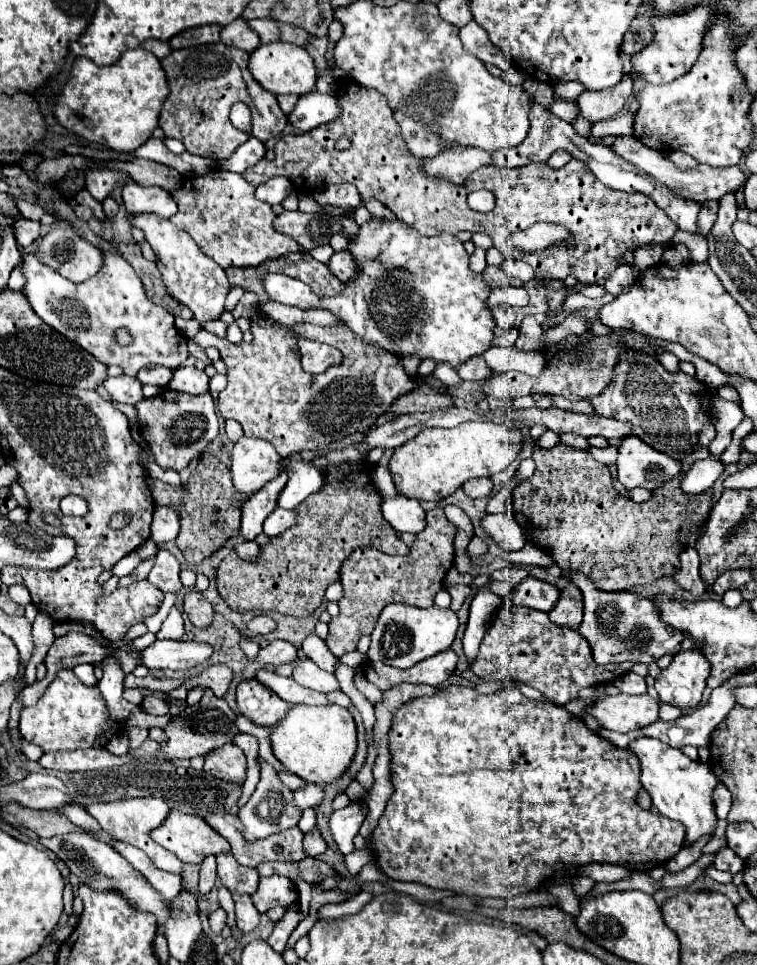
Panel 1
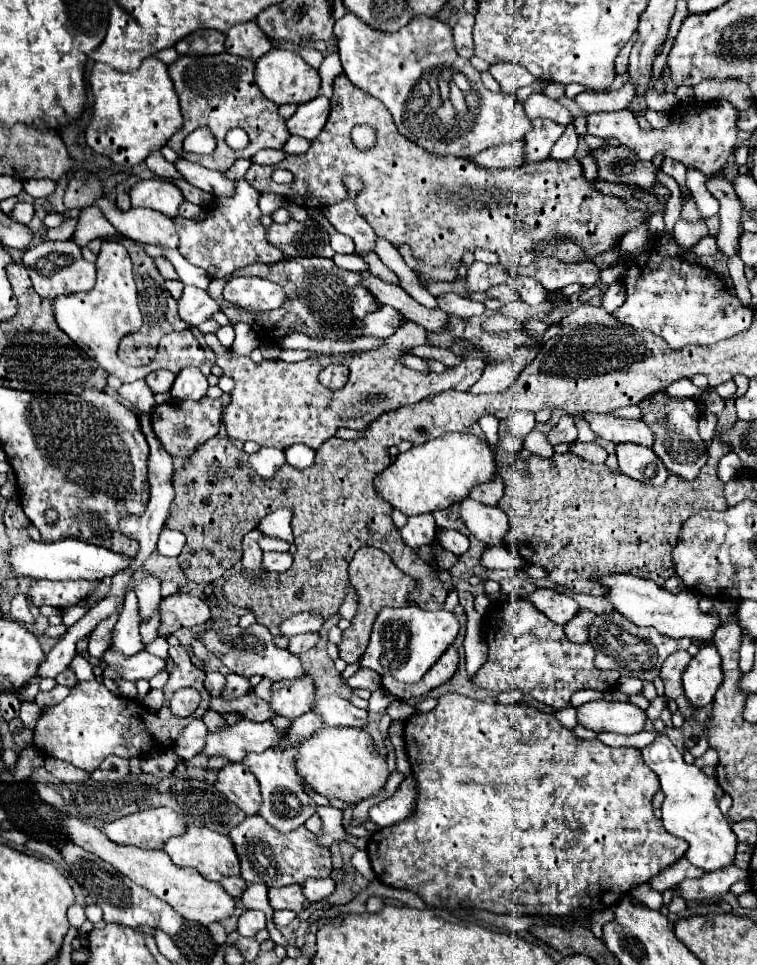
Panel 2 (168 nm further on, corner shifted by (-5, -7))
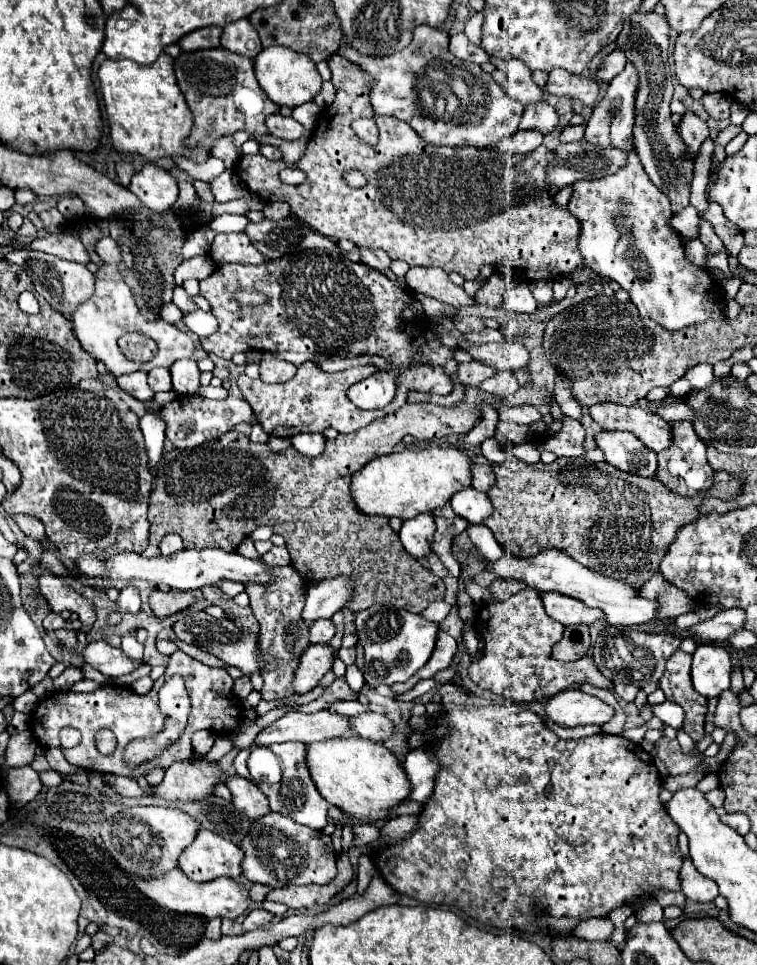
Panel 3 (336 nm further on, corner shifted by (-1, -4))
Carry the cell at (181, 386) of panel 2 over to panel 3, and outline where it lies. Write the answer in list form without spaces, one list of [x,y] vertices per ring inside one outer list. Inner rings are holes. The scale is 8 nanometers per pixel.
[[[178,359],[172,367],[172,385],[178,395],[192,395],[200,387],[200,371],[194,359]]]

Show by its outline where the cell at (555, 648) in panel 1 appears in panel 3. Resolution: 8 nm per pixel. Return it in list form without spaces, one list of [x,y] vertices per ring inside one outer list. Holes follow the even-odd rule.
[[[526,587],[518,595],[512,595],[502,603],[488,603],[476,613],[474,627],[484,641],[482,657],[470,665],[470,679],[496,695],[504,695],[516,703],[530,703],[554,697],[556,693],[590,683],[596,687],[610,687],[612,681],[606,681],[592,663],[592,659],[582,657],[574,663],[562,663],[552,659],[552,645],[562,639],[564,625],[548,617],[540,591]]]

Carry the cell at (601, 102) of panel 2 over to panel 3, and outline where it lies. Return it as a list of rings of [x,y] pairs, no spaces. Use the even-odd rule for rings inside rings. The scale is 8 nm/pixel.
[[[552,69],[548,73],[546,89],[550,91],[550,95],[580,99],[586,105],[594,105],[598,97],[596,79],[584,77],[584,75],[572,75],[566,69]]]

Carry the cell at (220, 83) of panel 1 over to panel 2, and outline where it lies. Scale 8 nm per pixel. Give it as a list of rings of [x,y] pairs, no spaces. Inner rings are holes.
[[[222,52],[214,56],[180,56],[174,64],[168,66],[168,74],[174,82],[176,94],[180,98],[180,108],[184,116],[184,126],[168,140],[168,146],[182,158],[196,162],[200,166],[226,172],[238,158],[250,158],[264,148],[284,148],[290,132],[286,120],[278,114],[278,106],[262,96],[254,84],[254,62],[250,58],[238,58],[234,54]],[[196,128],[210,128],[216,138],[216,148],[208,156],[188,154],[182,148],[184,138]],[[232,128],[242,128],[250,136],[250,144],[244,150],[230,150],[224,142],[224,136]]]

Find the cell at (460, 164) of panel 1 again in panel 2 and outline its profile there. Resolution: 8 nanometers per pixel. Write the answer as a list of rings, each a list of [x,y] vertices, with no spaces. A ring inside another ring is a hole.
[[[502,144],[470,158],[482,168],[518,168],[522,164],[522,144]]]

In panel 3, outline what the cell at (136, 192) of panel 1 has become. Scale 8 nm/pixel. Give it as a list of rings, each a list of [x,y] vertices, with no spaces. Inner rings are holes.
[[[146,163],[130,181],[128,189],[152,211],[166,211],[178,199],[178,183],[170,171]]]

